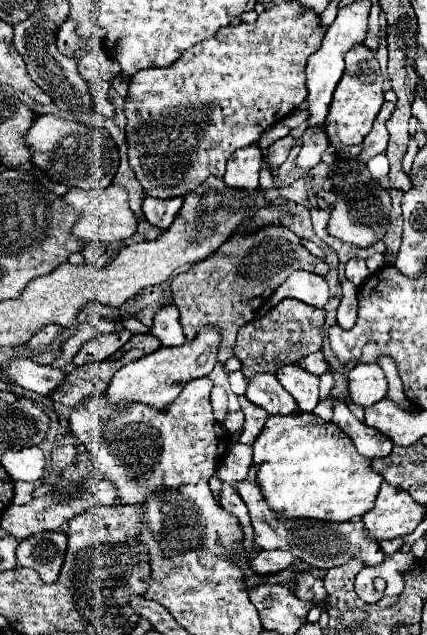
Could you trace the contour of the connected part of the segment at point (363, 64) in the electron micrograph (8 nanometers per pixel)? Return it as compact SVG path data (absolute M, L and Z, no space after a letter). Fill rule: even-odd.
M365 44L353 46L353 50L349 50L349 54L345 56L345 72L335 88L333 102L325 118L325 132L335 148L359 144L363 142L363 136L369 134L373 120L383 104L381 84L383 84L383 76L379 72L379 62L375 58L375 52L369 50Z

